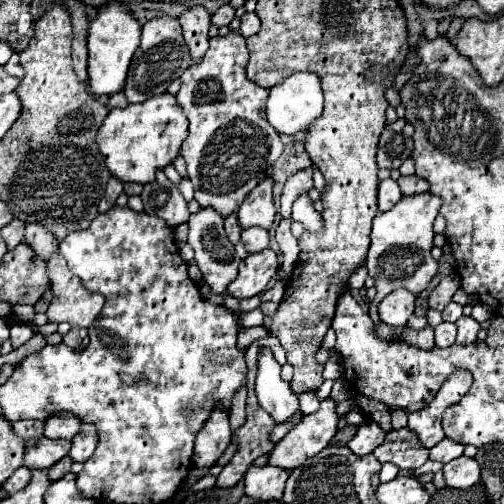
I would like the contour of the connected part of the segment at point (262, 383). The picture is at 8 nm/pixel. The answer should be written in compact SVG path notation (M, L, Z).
M263 348L259 354L255 392L259 406L269 412L275 424L285 424L299 412L299 400L291 392L289 384L281 380L281 368L267 348Z

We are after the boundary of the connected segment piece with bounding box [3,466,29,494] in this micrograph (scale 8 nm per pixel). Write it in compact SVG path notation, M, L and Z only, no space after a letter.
M21 466L21 468L19 468L19 470L17 470L17 472L15 472L7 482L5 482L3 490L9 492L9 494L13 494L13 492L25 488L25 484L29 484L29 470Z

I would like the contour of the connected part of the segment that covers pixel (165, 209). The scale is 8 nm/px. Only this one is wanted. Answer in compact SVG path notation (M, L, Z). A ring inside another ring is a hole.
M157 172L155 182L143 186L141 200L145 204L147 214L153 214L165 220L165 224L171 224L171 228L185 224L189 220L185 198L181 196L179 188L173 186L163 172Z

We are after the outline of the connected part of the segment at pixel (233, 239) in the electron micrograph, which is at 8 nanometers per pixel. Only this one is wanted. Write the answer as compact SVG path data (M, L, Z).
M231 214L225 218L225 232L227 232L227 238L231 244L237 244L239 238L241 238L241 226L237 222L237 216Z

